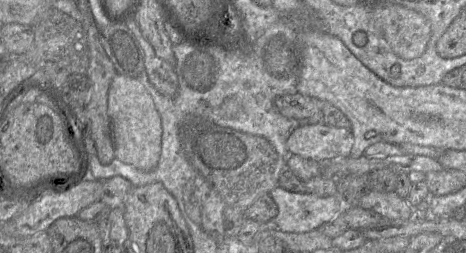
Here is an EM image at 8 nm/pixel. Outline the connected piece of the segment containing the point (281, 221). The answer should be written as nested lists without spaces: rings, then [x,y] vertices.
[[[280,186],[270,193],[278,207],[272,226],[282,232],[305,233],[333,220],[344,208],[339,194],[319,197],[311,193],[293,193]]]

